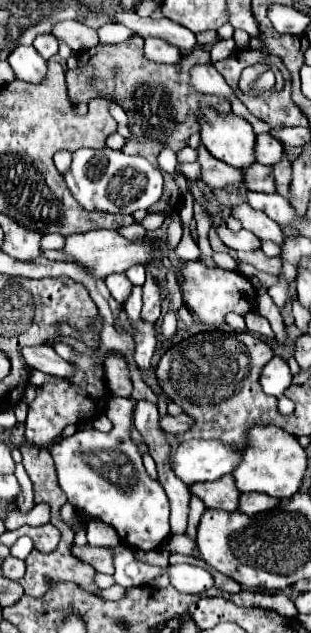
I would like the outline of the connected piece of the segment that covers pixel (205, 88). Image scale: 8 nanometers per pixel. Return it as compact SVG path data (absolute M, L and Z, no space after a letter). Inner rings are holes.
M204 64L204 66L194 66L192 68L192 86L198 90L198 92L204 92L204 94L216 94L216 96L224 96L230 104L232 104L232 112L234 114L240 114L242 118L246 118L252 128L256 130L256 134L262 134L262 132L270 132L270 126L266 126L266 122L258 120L256 116L252 116L244 104L236 98L234 90L226 84L226 80L220 76L220 72L212 66L212 64Z

